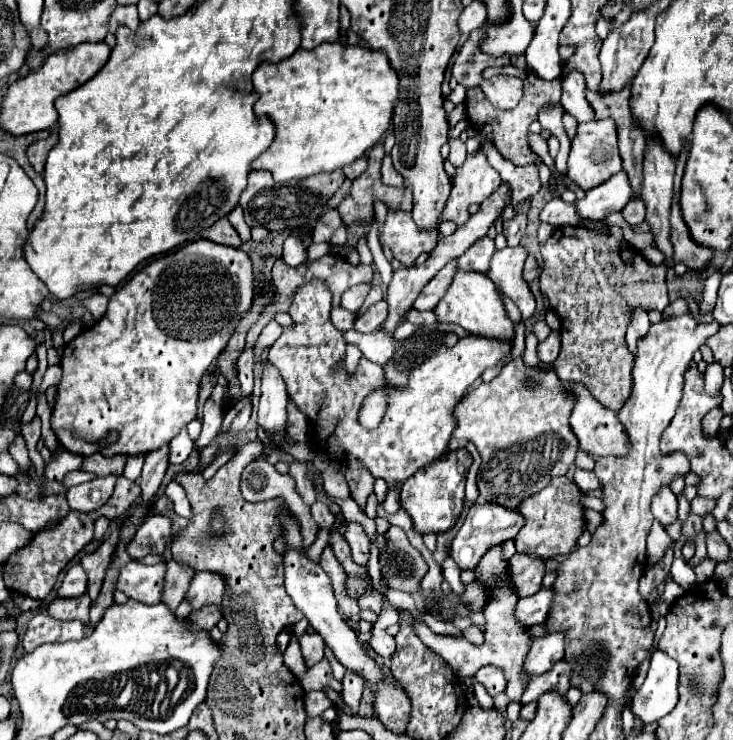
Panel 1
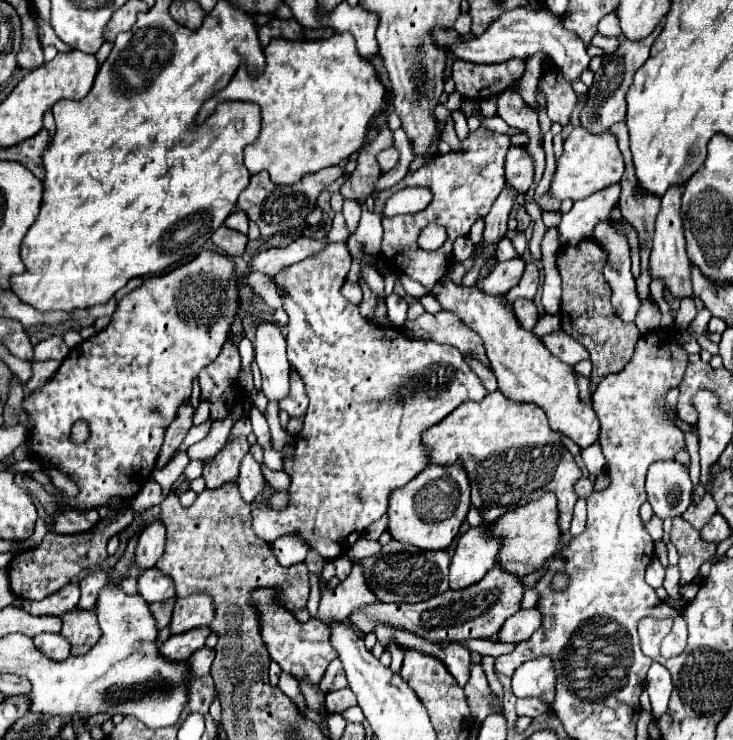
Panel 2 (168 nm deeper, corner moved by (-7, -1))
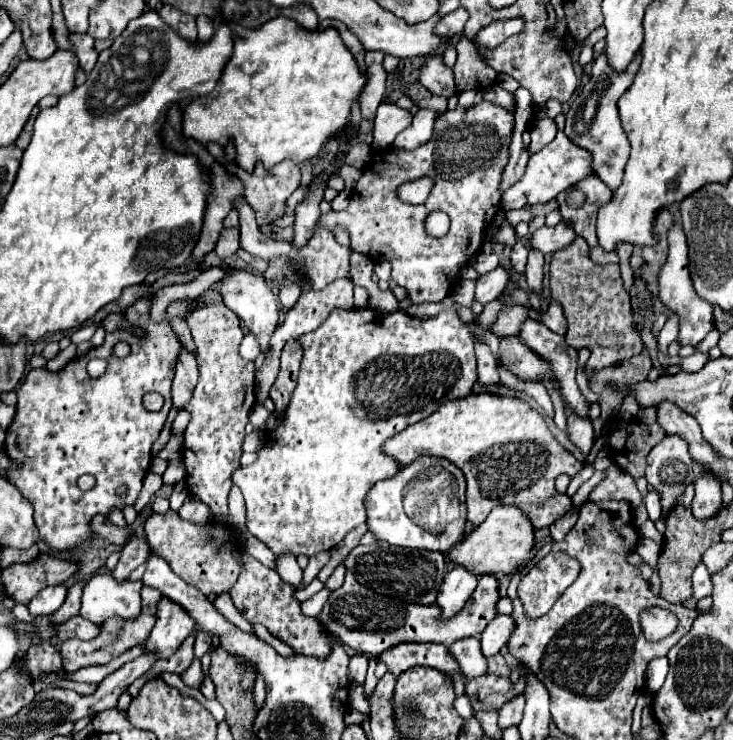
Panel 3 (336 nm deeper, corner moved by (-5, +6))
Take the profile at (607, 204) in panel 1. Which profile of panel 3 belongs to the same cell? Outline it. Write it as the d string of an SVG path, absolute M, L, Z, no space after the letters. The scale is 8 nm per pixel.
M561 221L555 227L541 227L541 229L533 231L531 249L541 251L543 255L549 255L549 253L555 253L561 247L569 245L569 241L573 241L575 237L577 237L575 231L565 221Z

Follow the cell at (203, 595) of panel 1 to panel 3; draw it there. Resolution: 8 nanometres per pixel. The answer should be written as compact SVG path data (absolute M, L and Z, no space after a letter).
M161 597L157 605L157 621L145 639L145 653L155 653L157 659L171 657L179 645L187 639L187 635L195 629L189 615L169 597Z

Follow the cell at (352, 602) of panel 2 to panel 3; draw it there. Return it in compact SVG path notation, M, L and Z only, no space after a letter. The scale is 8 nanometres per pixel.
M321 589L319 593L315 593L313 597L309 597L307 601L301 603L301 613L307 617L317 617L317 613L321 613L321 607L325 605L329 597L329 589Z

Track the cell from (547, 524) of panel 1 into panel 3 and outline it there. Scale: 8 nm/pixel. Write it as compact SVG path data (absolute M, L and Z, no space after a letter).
M497 507L489 513L489 517L475 527L461 543L457 543L449 551L449 561L465 567L473 575L511 575L521 567L521 563L527 563L531 557L535 537L533 537L533 525L529 525L529 519L519 511L509 507Z

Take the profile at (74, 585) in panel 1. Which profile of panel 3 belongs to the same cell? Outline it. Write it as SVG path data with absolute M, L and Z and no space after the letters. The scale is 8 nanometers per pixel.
M53 585L53 587L45 587L41 593L37 593L33 597L33 601L29 603L29 613L35 617L47 617L53 615L65 601L65 593L67 587L65 585Z

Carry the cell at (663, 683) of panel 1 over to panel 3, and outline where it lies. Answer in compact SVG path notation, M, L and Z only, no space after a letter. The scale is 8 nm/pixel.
M657 657L649 663L647 667L647 675L645 675L645 685L651 693L657 693L657 689L663 685L665 681L665 675L669 671L669 663L667 663L667 657Z

